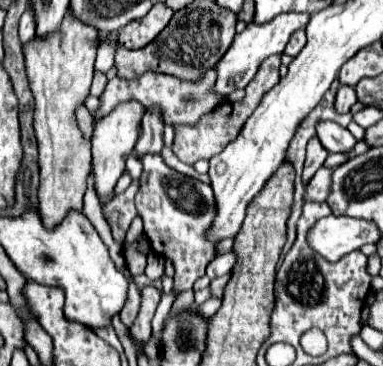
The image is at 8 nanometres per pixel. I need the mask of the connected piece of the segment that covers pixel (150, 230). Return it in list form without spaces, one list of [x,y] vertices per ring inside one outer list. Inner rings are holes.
[[[144,155],[140,157],[144,169],[142,169],[142,175],[140,175],[140,189],[136,193],[136,209],[138,209],[138,215],[142,217],[144,221],[144,235],[150,239],[150,247],[156,255],[162,255],[162,257],[168,257],[172,259],[174,263],[174,293],[180,295],[182,291],[188,291],[192,289],[194,281],[204,277],[204,271],[206,271],[206,265],[210,263],[210,259],[216,255],[216,243],[210,243],[206,241],[206,229],[210,227],[210,221],[214,219],[214,193],[210,189],[210,185],[198,181],[198,179],[192,179],[192,177],[186,177],[174,169],[170,169],[164,159],[160,155]]]

